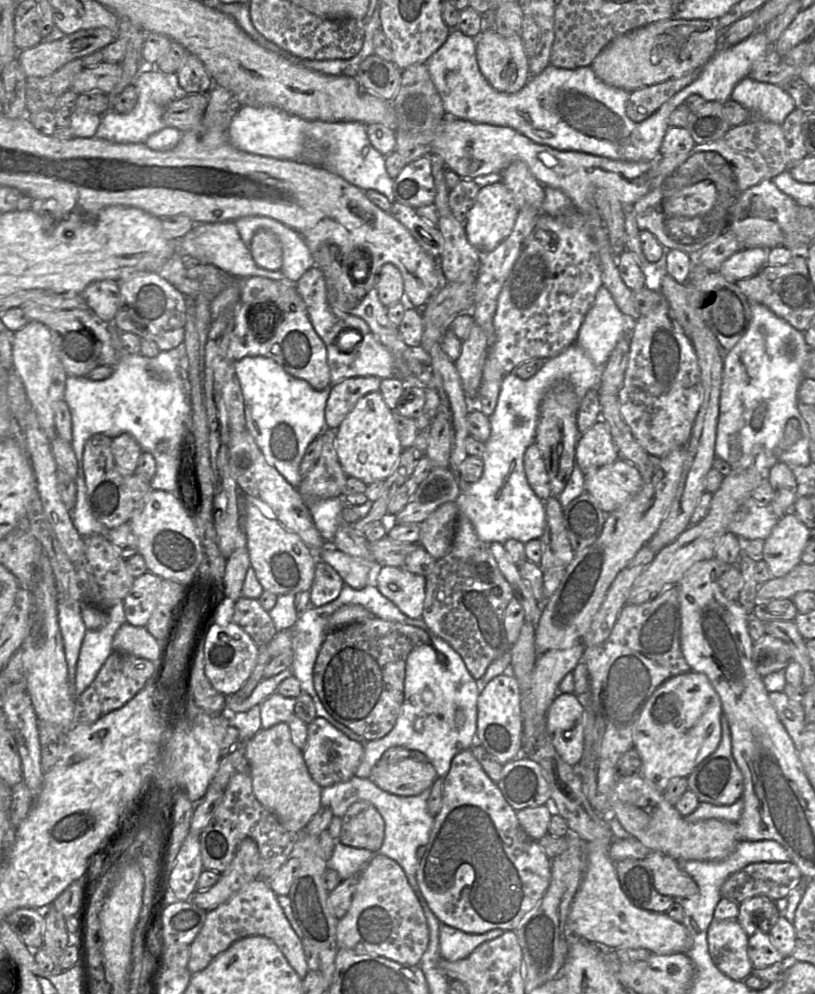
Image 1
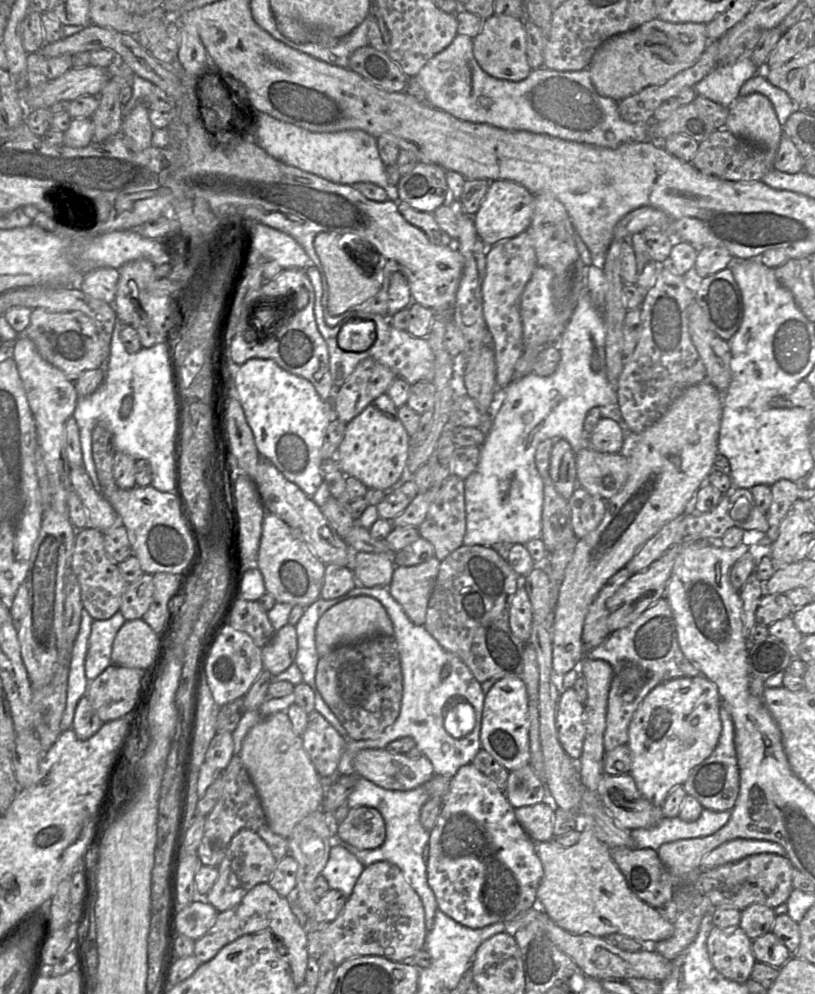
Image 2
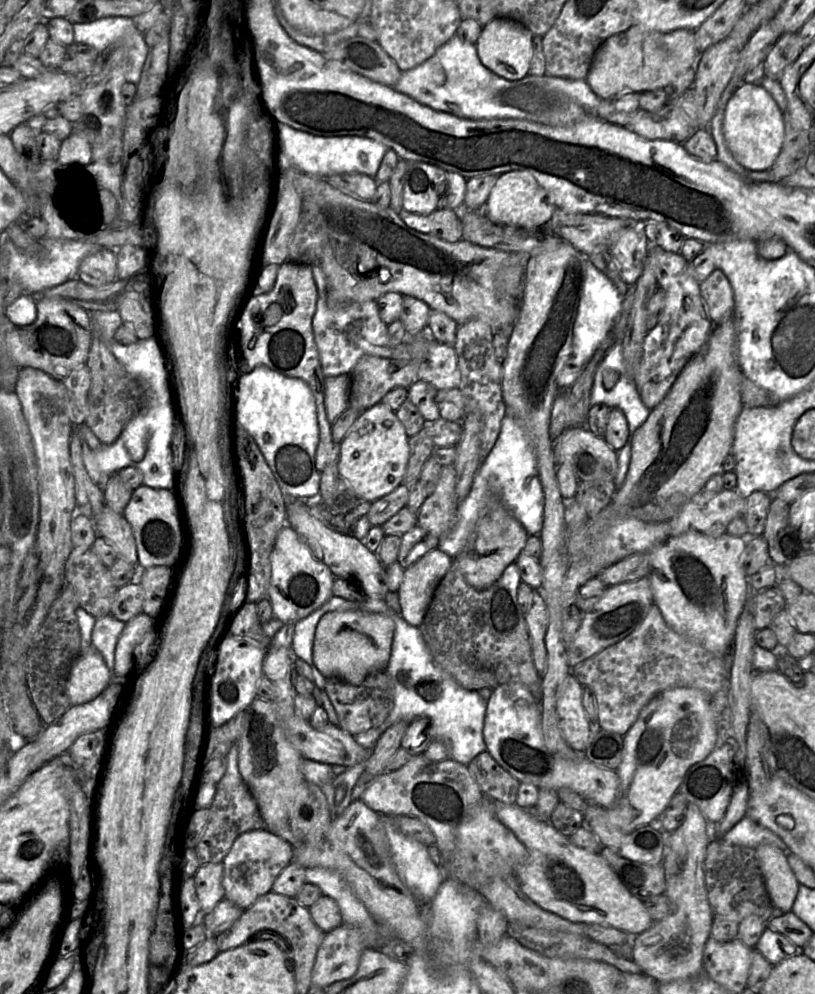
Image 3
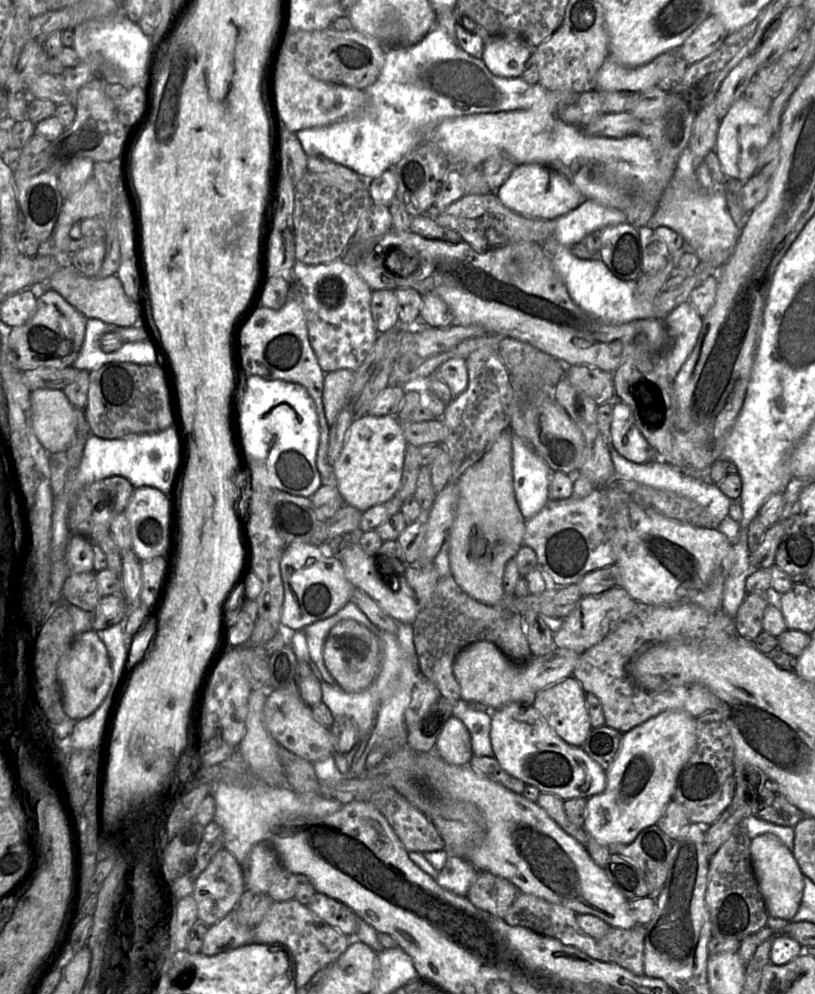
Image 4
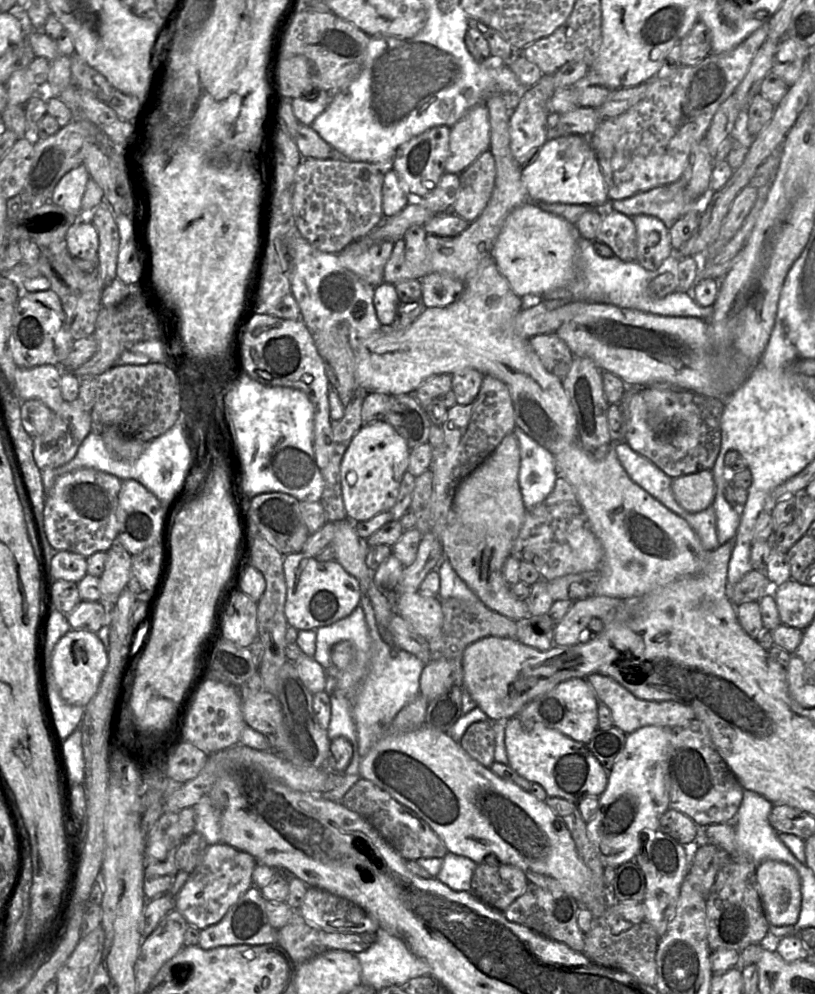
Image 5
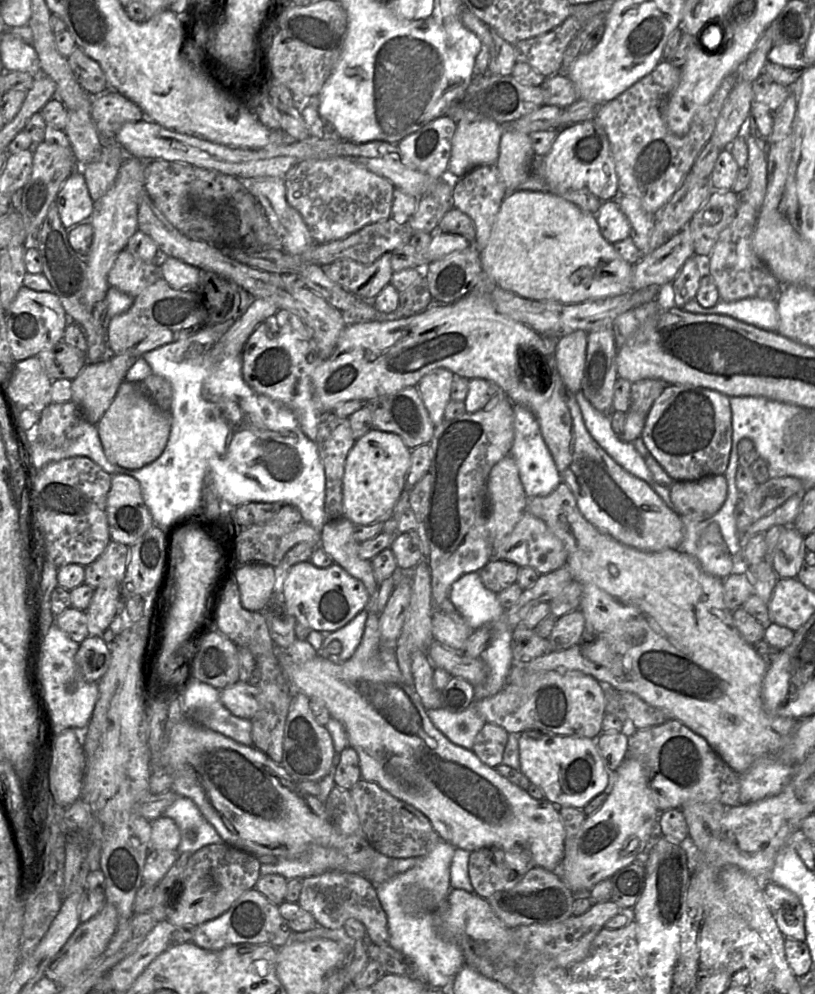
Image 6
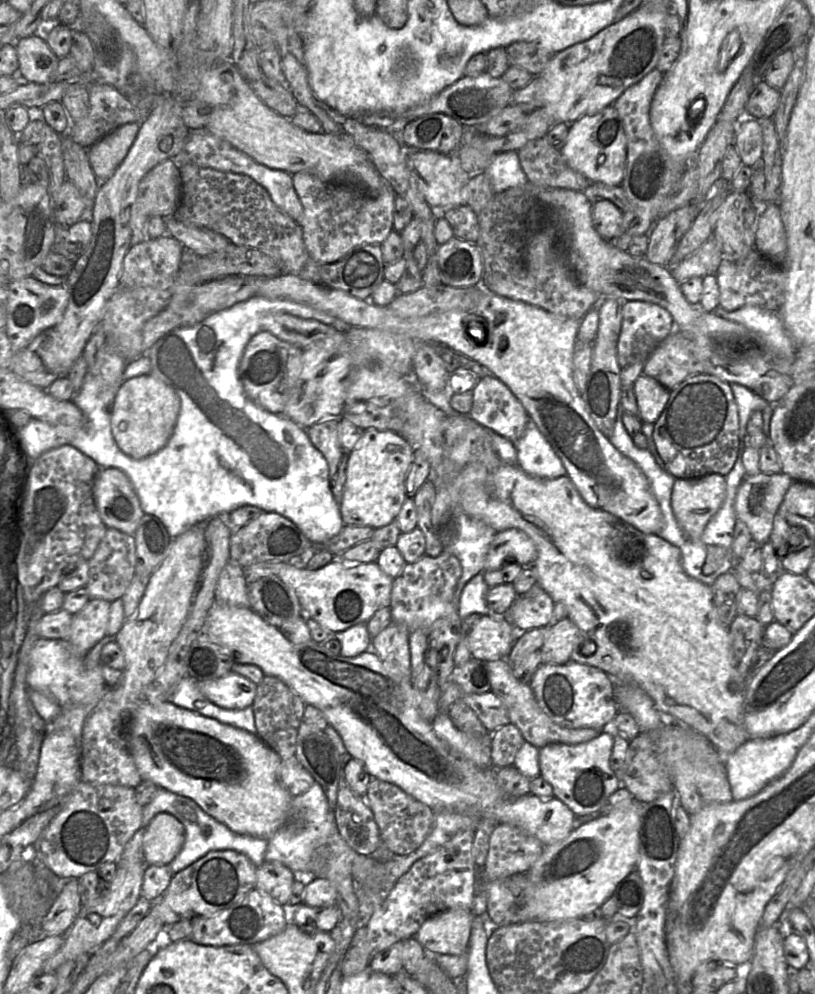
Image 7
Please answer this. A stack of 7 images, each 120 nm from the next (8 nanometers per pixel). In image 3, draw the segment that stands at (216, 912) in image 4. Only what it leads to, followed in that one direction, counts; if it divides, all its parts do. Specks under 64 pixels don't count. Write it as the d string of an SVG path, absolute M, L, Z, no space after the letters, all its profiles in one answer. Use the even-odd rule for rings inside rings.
M223 862L209 863L199 866L194 875L202 915L210 913L225 897L222 885L223 868Z

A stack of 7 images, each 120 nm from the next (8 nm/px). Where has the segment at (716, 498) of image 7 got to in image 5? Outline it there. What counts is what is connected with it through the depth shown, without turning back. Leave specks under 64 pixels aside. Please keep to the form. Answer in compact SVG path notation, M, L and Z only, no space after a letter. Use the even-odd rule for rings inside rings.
M710 470L673 478L672 491L681 507L691 513L711 506L716 496L716 485Z

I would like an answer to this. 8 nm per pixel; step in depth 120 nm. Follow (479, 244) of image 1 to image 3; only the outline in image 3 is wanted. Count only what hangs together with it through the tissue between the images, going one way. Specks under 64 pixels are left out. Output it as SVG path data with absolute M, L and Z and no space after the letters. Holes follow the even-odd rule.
M516 170L498 176L482 210L495 224L537 230L545 227L558 209L549 201L546 192L530 173Z

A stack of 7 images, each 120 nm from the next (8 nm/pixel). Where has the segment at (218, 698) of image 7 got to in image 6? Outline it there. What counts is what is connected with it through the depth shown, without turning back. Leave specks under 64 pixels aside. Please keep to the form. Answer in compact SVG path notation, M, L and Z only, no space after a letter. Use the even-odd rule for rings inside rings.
M239 680L220 690L220 700L234 716L251 720L259 706L259 687Z

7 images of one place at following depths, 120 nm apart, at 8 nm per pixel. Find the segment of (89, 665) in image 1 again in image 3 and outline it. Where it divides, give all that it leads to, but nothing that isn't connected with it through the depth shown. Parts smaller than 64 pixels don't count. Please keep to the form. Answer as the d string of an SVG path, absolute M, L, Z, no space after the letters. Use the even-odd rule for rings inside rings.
M108 614L95 619L91 633L91 645L103 657L111 673L111 681L115 678L115 648L125 623Z

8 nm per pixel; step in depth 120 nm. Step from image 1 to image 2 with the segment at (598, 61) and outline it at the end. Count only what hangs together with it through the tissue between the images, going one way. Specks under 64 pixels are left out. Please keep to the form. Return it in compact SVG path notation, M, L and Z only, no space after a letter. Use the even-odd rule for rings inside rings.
M655 18L604 41L588 65L590 78L601 96L618 102L648 86L662 84L690 68L700 58L708 43L705 24L672 23Z

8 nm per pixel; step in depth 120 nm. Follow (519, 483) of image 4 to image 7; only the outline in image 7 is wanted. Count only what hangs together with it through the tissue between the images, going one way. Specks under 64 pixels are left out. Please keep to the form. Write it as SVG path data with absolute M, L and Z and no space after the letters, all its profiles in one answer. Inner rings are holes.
M531 420L520 439L514 442L517 465L527 474L539 478L566 475L566 469L552 445Z

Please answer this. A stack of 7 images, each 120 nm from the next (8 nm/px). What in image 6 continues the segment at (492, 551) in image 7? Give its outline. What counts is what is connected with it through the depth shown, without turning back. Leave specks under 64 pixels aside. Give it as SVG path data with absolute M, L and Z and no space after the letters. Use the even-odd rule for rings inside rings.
M525 512L510 534L497 547L492 559L511 561L519 567L529 566L542 575L564 567L567 558L568 553L562 541L546 523L533 514Z

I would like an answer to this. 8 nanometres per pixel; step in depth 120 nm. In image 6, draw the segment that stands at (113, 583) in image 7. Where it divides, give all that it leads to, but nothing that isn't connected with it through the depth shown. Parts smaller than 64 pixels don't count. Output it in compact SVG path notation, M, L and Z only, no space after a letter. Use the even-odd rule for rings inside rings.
M111 540L103 553L84 567L84 583L94 589L107 580L121 583L126 572L129 552L130 547Z

